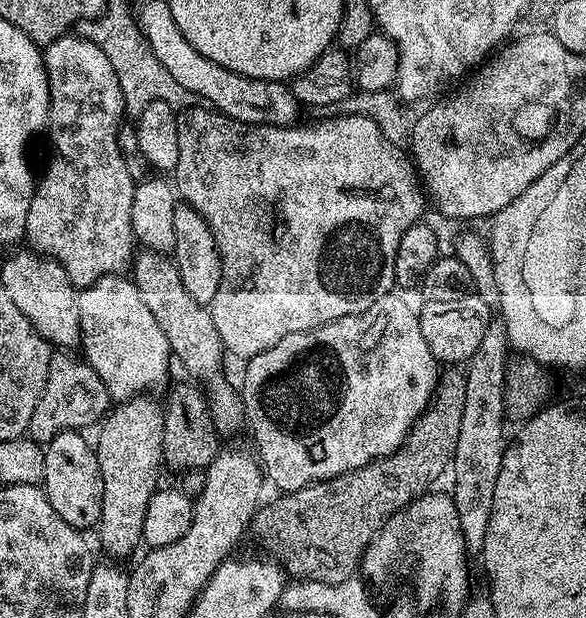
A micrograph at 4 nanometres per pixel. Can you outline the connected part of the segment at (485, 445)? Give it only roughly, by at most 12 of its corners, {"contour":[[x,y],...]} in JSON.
{"contour":[[491,320],[465,370],[452,496],[481,554],[504,435],[510,344]]}

